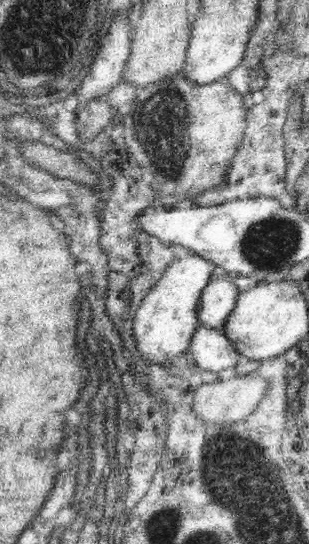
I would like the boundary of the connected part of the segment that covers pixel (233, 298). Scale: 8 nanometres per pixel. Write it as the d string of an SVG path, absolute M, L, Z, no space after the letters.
M213 278L199 298L198 303L198 320L204 326L223 331L224 323L233 308L235 307L239 291L228 279Z

